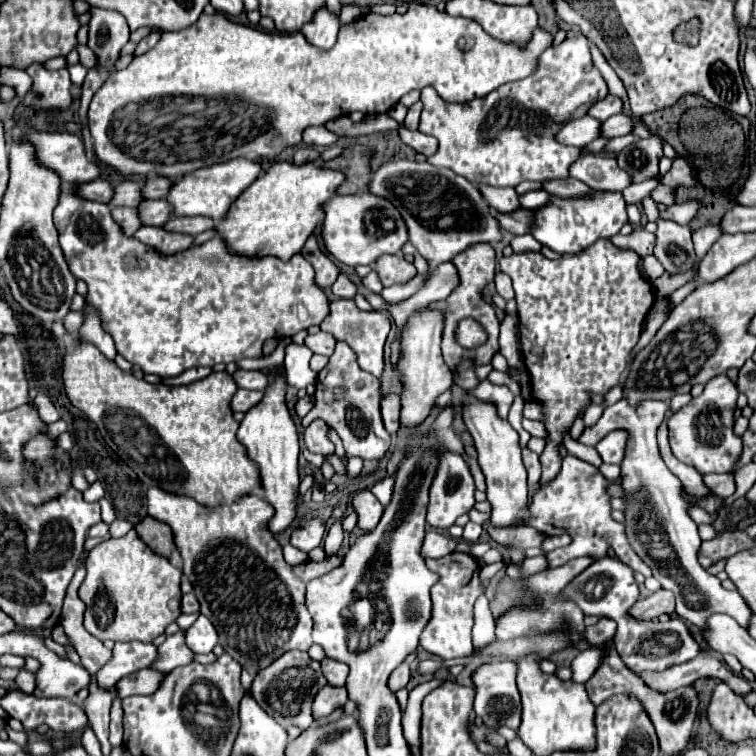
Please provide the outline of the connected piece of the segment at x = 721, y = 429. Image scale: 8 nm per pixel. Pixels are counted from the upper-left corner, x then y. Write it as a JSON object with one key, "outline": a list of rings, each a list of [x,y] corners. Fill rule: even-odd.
{"outline":[[[726,374],[712,378],[698,398],[692,398],[688,406],[680,408],[670,416],[668,432],[672,454],[680,462],[694,466],[700,474],[734,472],[734,466],[742,456],[742,438],[734,432],[736,398],[736,384],[730,382]]]}

